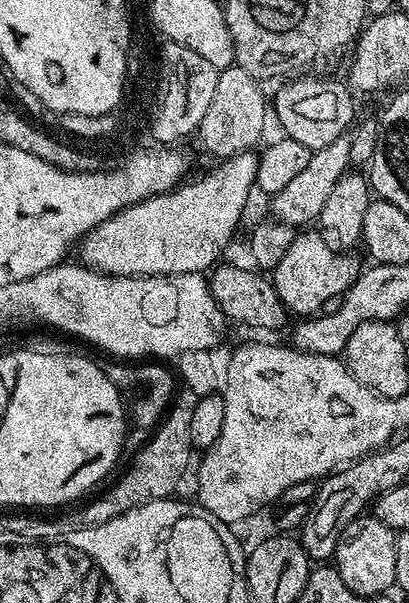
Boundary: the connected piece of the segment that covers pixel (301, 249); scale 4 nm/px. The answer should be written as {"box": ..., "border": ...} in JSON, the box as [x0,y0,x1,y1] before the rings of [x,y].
{"box":[271,233,359,316],"border":[[[298,233],[291,240],[291,248],[283,255],[283,260],[271,272],[273,288],[279,300],[290,315],[313,316],[321,311],[323,304],[340,299],[350,284],[357,279],[359,265],[349,252],[330,246],[325,235]]]}

